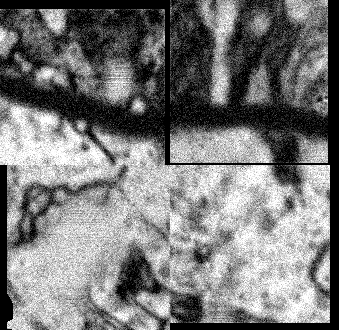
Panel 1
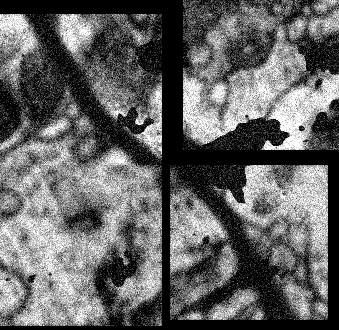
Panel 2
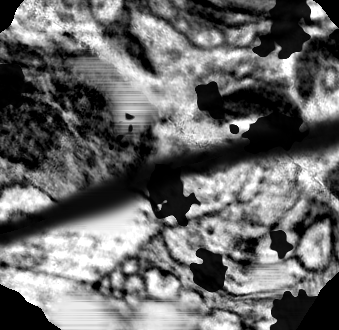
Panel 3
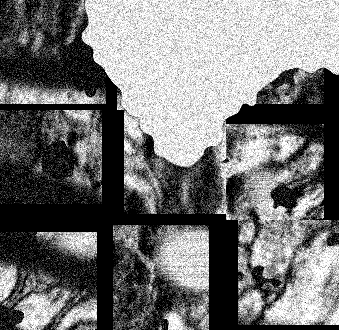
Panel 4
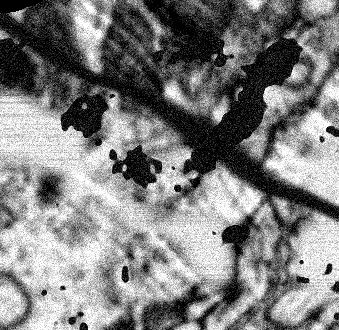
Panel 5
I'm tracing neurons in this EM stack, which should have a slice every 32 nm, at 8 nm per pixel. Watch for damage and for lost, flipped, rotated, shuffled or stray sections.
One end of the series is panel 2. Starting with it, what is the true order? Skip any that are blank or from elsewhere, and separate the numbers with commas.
2, 4, 5, 1, 3

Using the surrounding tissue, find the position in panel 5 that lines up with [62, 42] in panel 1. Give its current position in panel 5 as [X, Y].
[251, 16]

